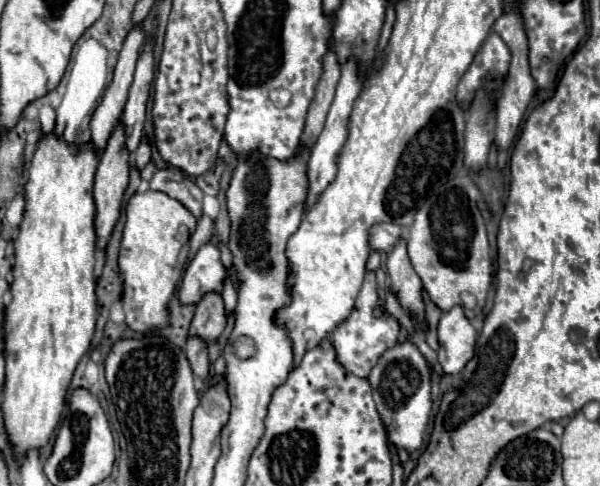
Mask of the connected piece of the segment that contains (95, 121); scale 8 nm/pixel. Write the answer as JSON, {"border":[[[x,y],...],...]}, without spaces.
{"border":[[[142,29],[130,31],[130,35],[124,41],[118,65],[114,69],[114,79],[106,87],[106,93],[98,105],[98,109],[92,115],[90,121],[90,143],[94,145],[96,153],[102,153],[106,147],[106,141],[110,139],[110,133],[114,131],[114,125],[118,125],[118,119],[122,117],[122,109],[128,97],[128,89],[132,85],[134,67],[138,61],[138,53],[144,41]]]}

